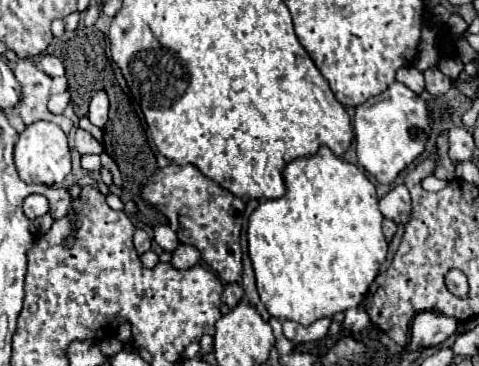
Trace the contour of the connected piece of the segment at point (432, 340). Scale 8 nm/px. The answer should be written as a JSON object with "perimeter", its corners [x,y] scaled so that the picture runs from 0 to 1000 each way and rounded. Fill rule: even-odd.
{"perimeter":[[[896,850],[875,855],[862,872],[854,954],[871,954],[875,943],[887,954],[916,943],[948,913],[954,888],[958,888],[958,877],[937,861],[896,855]]]}

